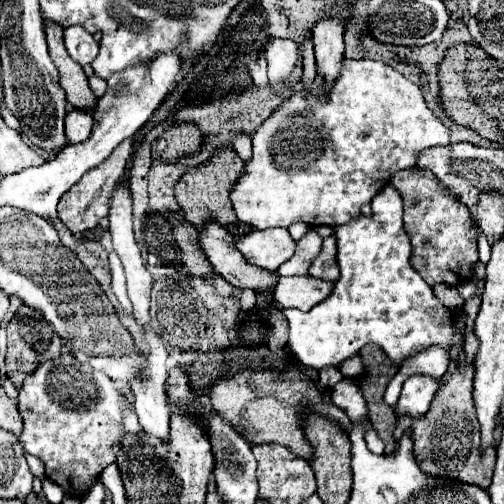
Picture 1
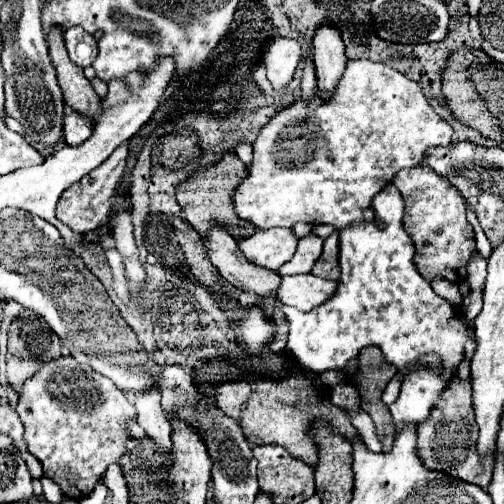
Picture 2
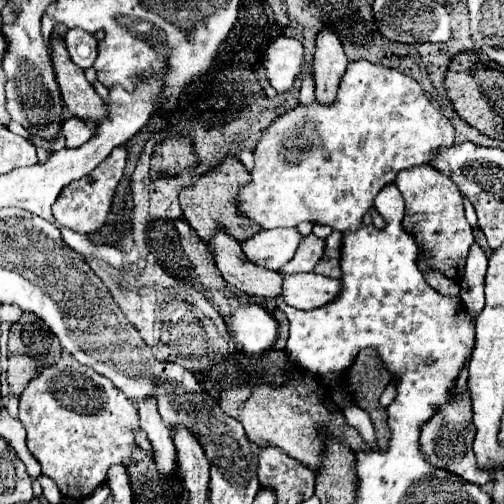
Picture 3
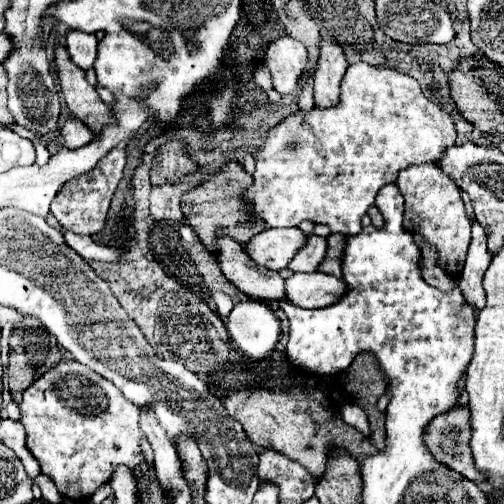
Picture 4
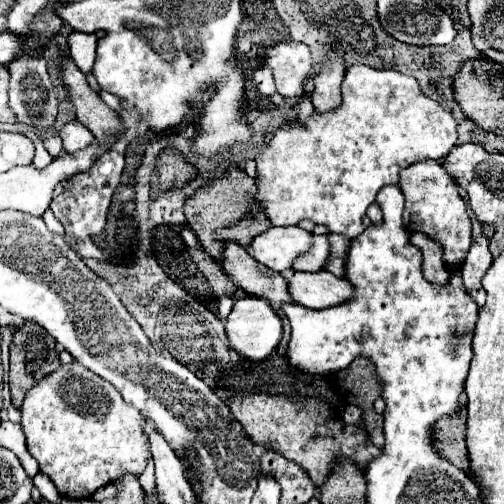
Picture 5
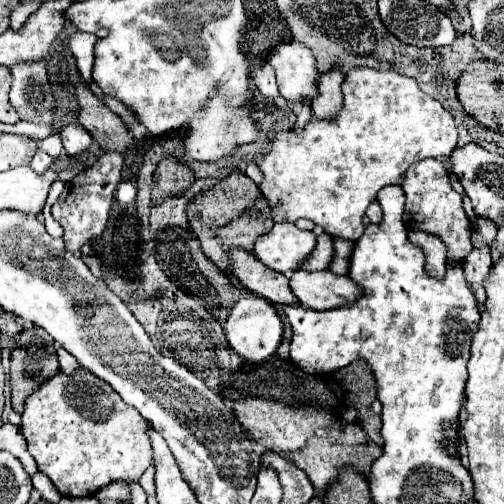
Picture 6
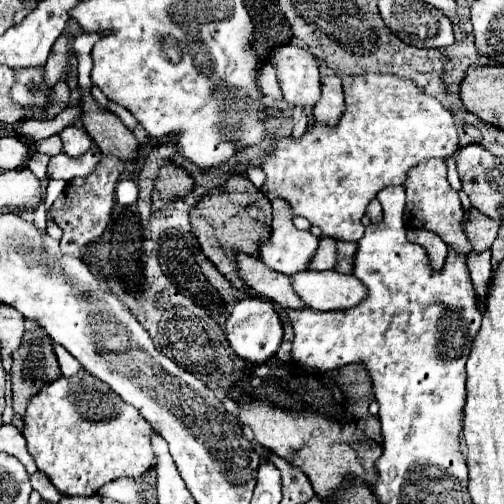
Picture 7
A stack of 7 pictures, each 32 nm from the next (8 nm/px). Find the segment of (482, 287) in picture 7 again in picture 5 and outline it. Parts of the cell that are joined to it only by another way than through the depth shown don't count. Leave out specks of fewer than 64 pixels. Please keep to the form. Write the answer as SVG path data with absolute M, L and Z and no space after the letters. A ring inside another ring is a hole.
M465 202L467 214L472 223L472 248L464 260L462 266L462 278L464 284L470 292L470 296L476 300L476 304L482 308L484 300L486 300L486 292L482 288L482 278L488 272L490 264L492 264L492 256L488 250L488 240L482 234L481 224L476 218L470 203Z

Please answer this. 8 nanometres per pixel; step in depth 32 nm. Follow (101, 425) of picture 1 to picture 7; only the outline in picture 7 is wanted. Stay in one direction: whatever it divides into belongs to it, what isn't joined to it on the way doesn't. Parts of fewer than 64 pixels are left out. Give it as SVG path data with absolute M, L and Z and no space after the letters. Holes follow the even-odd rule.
M84 372L72 378L58 378L38 392L26 410L24 416L24 438L28 442L28 452L34 458L40 472L44 472L52 484L64 496L92 496L106 482L120 476L140 476L150 468L154 452L150 448L150 438L156 430L140 416L136 408L126 404L108 384Z

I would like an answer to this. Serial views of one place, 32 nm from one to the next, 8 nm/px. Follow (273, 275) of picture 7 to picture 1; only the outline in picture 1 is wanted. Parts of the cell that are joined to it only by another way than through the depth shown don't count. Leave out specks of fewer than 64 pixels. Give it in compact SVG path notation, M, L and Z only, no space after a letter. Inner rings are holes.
M210 222L200 232L198 242L200 242L204 254L208 256L210 264L214 266L216 274L220 274L232 286L236 286L240 290L250 288L260 294L272 292L272 288L276 288L278 276L268 270L248 264L244 260L244 256L240 256L232 234L226 228L222 228L220 224Z

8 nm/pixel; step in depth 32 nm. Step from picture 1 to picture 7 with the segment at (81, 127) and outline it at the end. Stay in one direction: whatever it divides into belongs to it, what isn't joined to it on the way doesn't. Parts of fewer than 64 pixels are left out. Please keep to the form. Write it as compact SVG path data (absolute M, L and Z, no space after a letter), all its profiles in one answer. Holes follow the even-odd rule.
M68 126L60 132L60 138L62 138L62 144L64 144L64 152L70 156L70 158L82 158L90 146L92 146L92 140L90 136L76 128L76 126Z

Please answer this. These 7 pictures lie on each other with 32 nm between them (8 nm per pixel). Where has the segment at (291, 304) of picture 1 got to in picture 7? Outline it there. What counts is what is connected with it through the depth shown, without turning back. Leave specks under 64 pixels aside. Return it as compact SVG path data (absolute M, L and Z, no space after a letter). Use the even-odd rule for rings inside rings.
M336 270L300 272L292 280L294 290L300 294L304 304L322 312L354 308L368 294L368 288L356 276Z

